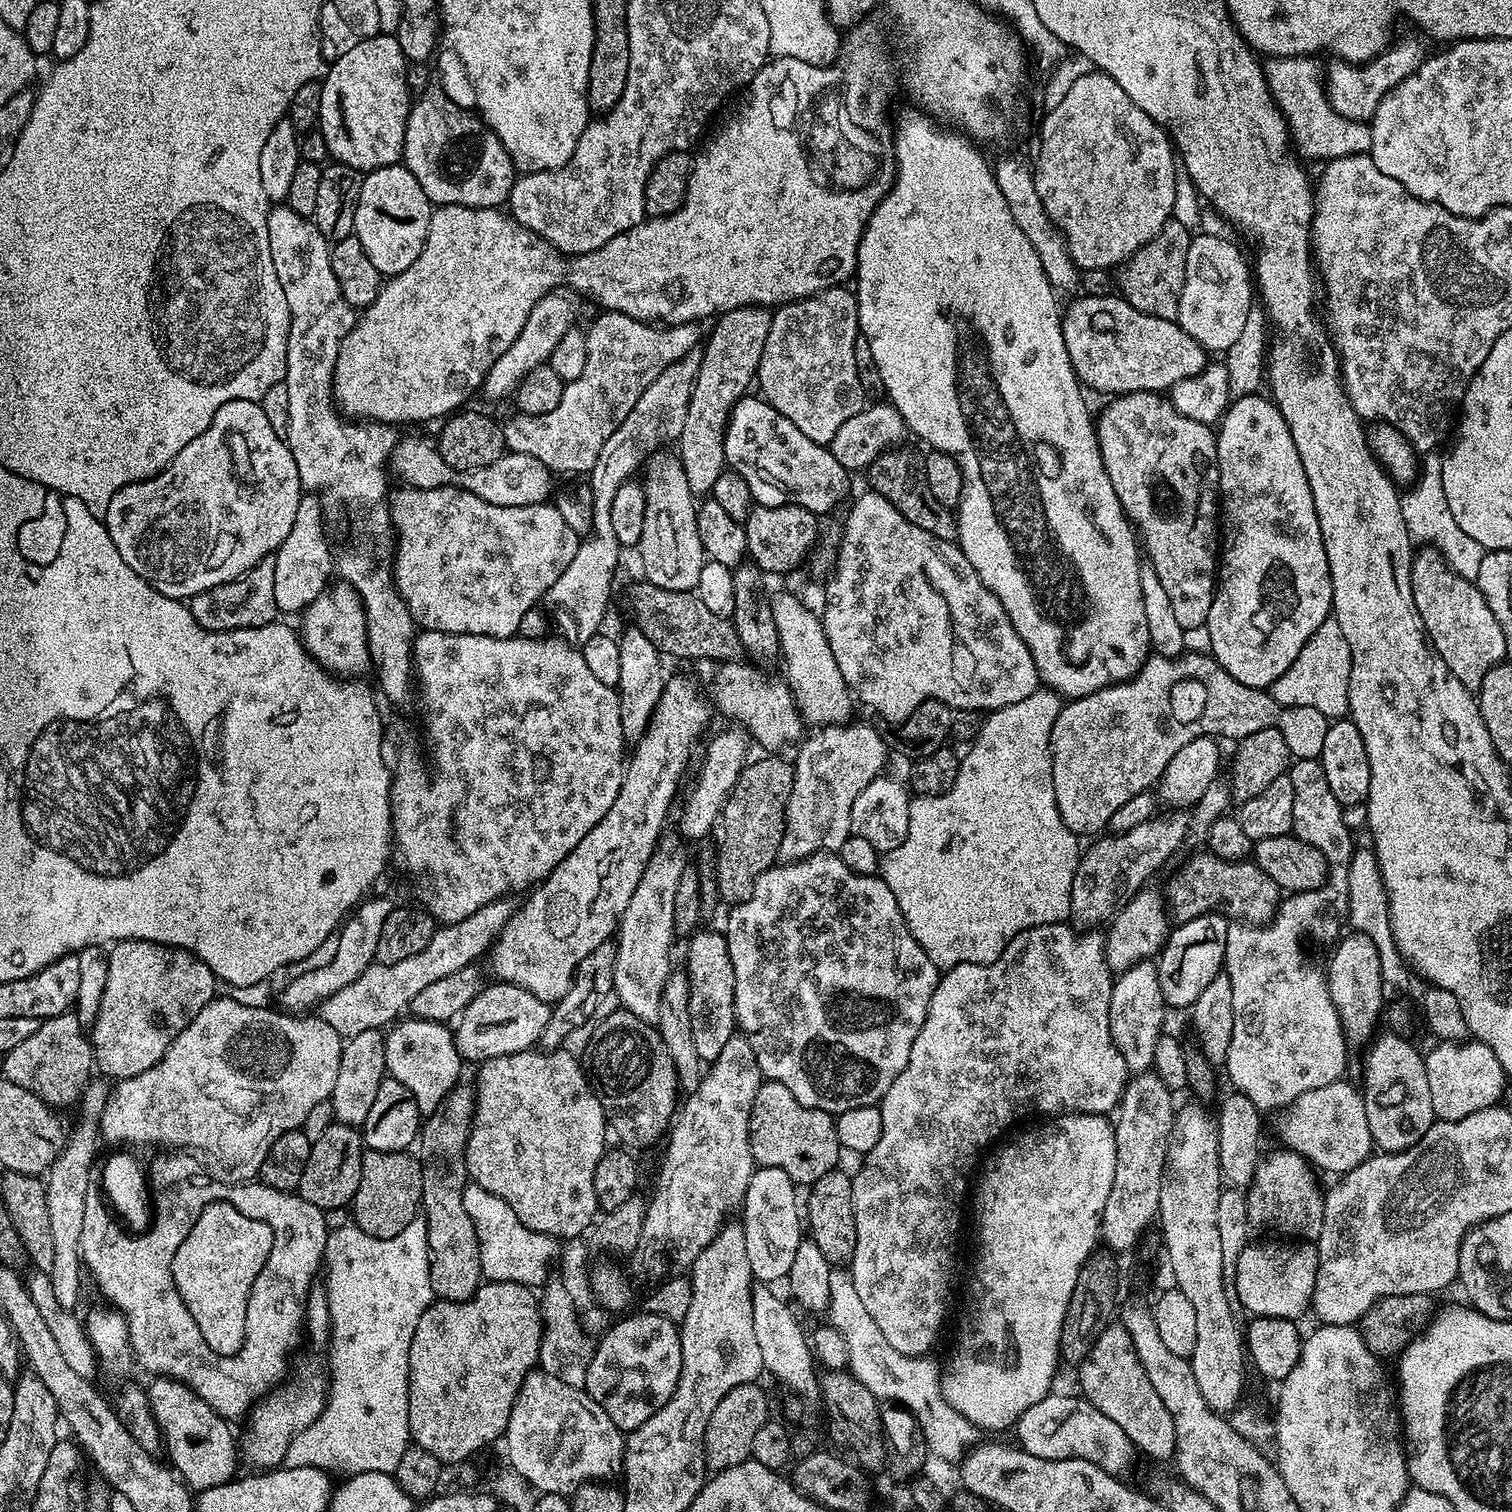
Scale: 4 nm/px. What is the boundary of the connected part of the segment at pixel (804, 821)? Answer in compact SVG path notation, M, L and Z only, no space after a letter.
M854 723L817 727L813 736L805 735L796 748L801 747L792 764L794 790L790 790L790 802L784 811L781 861L839 853L842 844L852 835L850 810L854 810L854 798L885 771L884 763L888 760L888 748L879 730Z

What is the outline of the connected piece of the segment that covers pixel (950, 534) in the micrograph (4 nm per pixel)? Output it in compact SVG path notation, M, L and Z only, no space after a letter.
M889 447L868 465L866 474L869 482L872 483L869 484L871 491L882 494L882 498L886 498L886 502L890 502L894 510L898 510L898 514L906 518L906 522L914 526L922 526L922 530L934 534L934 538L955 541L959 537L956 517L953 509L942 506L942 502L938 502L934 494L930 494L930 485L926 482L924 469L925 453L915 452L914 449L906 447Z

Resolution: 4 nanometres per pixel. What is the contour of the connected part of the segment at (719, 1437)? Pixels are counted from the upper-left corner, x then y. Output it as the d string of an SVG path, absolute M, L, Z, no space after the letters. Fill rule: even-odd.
M756 1382L734 1386L734 1390L714 1406L704 1435L704 1463L709 1473L722 1474L727 1468L739 1468L751 1457L756 1431L770 1418L768 1396L760 1386Z

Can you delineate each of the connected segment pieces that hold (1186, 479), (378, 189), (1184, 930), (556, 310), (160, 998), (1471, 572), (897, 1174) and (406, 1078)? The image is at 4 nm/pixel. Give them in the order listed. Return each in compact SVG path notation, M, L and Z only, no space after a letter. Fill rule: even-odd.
M1128 392L1124 396L1117 396L1109 399L1107 402L1109 404L1101 410L1100 416L1098 412L1094 423L1098 446L1100 447L1100 457L1106 466L1106 474L1110 474L1110 486L1114 486L1114 494L1118 494L1118 502L1124 507L1124 515L1131 520L1139 539L1142 541L1142 548L1146 553L1147 563L1154 566L1154 574L1158 574L1158 578L1161 580L1162 586L1170 598L1178 626L1182 626L1184 629L1205 627L1208 622L1212 599L1216 593L1216 582L1218 579L1218 493L1220 492L1220 467L1218 466L1216 432L1207 424L1194 422L1194 418L1186 418L1186 414L1178 414L1178 410L1174 410L1171 399L1159 392Z
M403 163L382 166L364 176L354 214L354 234L381 277L402 274L402 270L422 254L433 211L433 204L426 198L422 186L418 186L418 178L414 178Z
M1211 912L1205 916L1194 918L1185 924L1176 924L1168 933L1168 940L1160 949L1158 957L1158 982L1162 986L1162 998L1169 1009L1184 1008L1191 1009L1192 1003L1202 994L1202 990L1221 972L1224 966L1224 955L1226 954L1226 930L1230 921L1218 912Z
M564 290L544 295L534 306L534 310L530 310L530 318L526 318L526 326L522 326L522 334L514 338L510 350L506 350L506 354L502 354L502 358L498 358L494 366L490 366L482 385L482 392L492 400L500 400L507 392L509 395L515 389L516 383L527 372L534 370L534 366L548 361L562 334L566 334L566 330L570 330L577 323L575 299L577 300L575 295Z
M118 940L107 949L107 953L110 971L106 977L106 990L102 990L96 1022L90 1030L90 1039L95 1067L99 1071L101 1068L105 1077L113 1076L112 1080L119 1082L150 1070L150 1066L164 1057L174 1038L178 1038L178 1034L190 1026L198 1010L217 995L218 981L206 962L199 960L195 952L184 948L171 948L145 940Z
M1433 450L1423 457L1418 475L1408 490L1408 493L1405 491L1401 495L1400 505L1406 530L1411 534L1413 541L1420 546L1436 548L1459 576L1476 581L1486 550L1481 544L1474 542L1470 534L1465 534L1462 526L1454 522L1454 514L1450 514L1450 502L1446 502L1446 490L1442 490L1442 456L1439 451Z
M1068 922L1034 926L1030 930L1022 930L1022 934L1015 936L993 964L959 964L947 969L934 990L934 998L930 998L930 1010L926 1014L926 1022L922 1022L922 1030L918 1030L918 1038L914 1038L914 1046L910 1046L910 1058L902 1074L898 1074L898 1078L890 1082L890 1090L886 1090L886 1094L880 1100L878 1107L882 1114L882 1134L878 1137L874 1150L863 1153L861 1160L864 1161L852 1176L854 1226L858 1242L854 1242L850 1273L862 1306L866 1308L870 1317L874 1318L886 1341L904 1355L923 1357L931 1353L931 1348L935 1346L936 1339L940 1336L940 1327L943 1326L944 1315L948 1312L952 1267L956 1264L952 1252L960 1248L960 1211L963 1208L965 1211L966 1197L970 1192L968 1175L971 1174L980 1151L991 1140L998 1139L1015 1120L1020 1120L1031 1112L1048 1112L1044 1114L1085 1112L1088 1115L1103 1116L1111 1113L1119 1105L1124 1087L1130 1079L1130 1073L1110 1034L1110 998L1114 973L1108 967L1108 959L1104 953L1104 936L1098 933L1096 930L1077 930Z
M401 1019L387 1029L384 1038L384 1066L391 1079L402 1082L402 1086L410 1090L414 1102L418 1102L421 1114L427 1114L439 1108L453 1088L461 1083L462 1057L456 1048L453 1029L447 1023L407 1019Z

